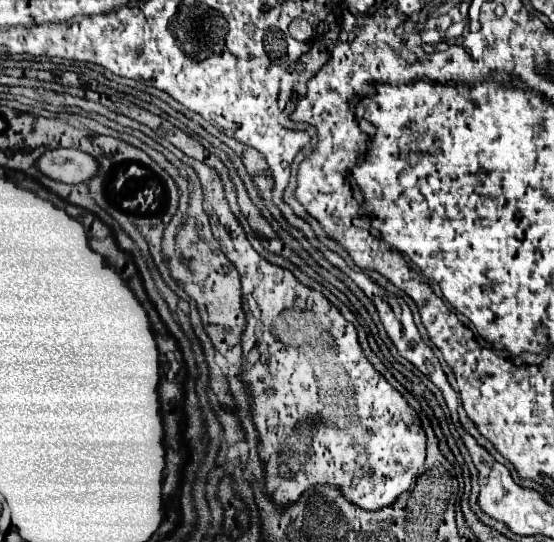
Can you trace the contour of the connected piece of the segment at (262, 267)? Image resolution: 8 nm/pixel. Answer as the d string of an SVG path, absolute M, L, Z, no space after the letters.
M20 89L20 93L52 105L82 107L122 127L142 131L196 171L212 233L240 273L242 309L246 311L240 379L250 389L250 417L258 431L258 457L266 479L264 495L270 495L278 507L288 507L310 487L332 485L366 511L394 505L414 483L426 459L426 435L416 411L376 373L360 349L354 325L322 293L298 283L290 271L270 265L252 249L228 209L216 171L186 157L146 125L98 103L44 89Z

